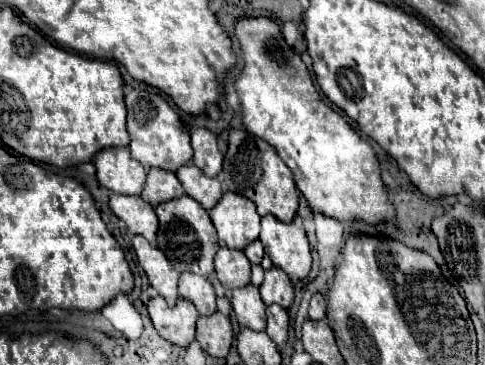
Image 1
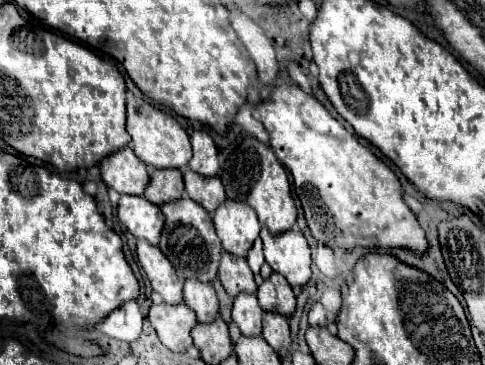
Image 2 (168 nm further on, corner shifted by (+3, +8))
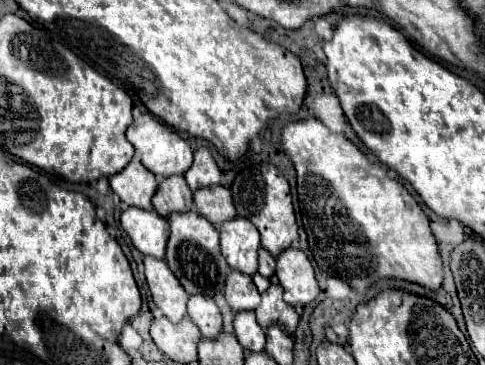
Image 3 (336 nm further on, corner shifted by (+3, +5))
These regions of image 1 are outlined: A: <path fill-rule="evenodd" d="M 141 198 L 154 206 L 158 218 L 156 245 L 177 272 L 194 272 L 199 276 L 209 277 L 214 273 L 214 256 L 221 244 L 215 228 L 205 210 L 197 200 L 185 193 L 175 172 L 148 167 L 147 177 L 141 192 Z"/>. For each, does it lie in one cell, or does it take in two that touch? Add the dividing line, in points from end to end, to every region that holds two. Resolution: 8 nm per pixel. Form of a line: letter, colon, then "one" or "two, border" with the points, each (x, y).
A: two, border (185, 194), (169, 199), (154, 206)

